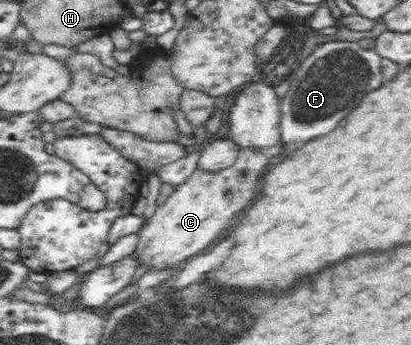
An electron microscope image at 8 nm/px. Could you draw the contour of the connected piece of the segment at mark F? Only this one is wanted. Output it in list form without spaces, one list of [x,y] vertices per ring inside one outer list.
[[[331,41],[320,44],[307,57],[282,99],[281,134],[285,143],[301,145],[314,137],[329,133],[335,125],[357,107],[359,99],[384,82],[381,56],[375,50],[363,49],[359,42]]]

